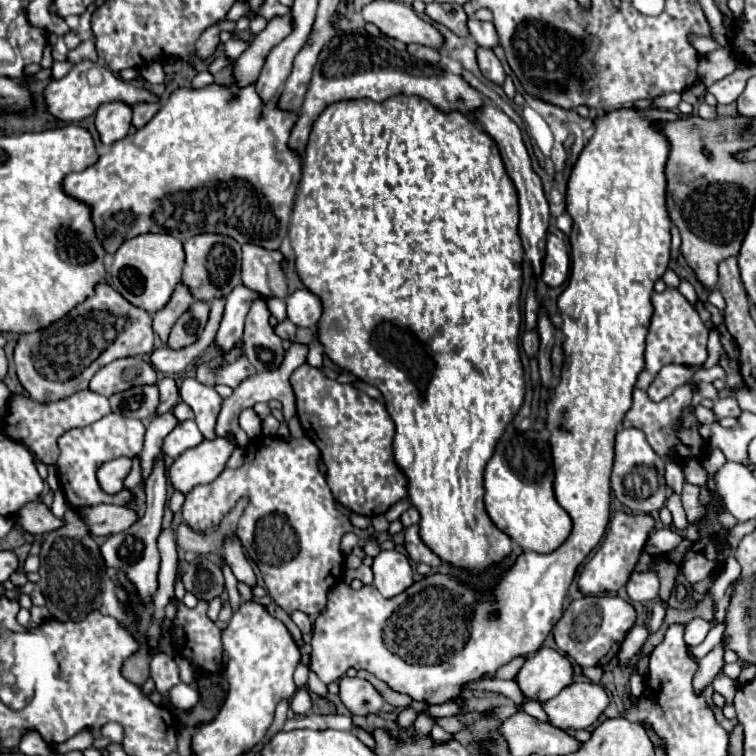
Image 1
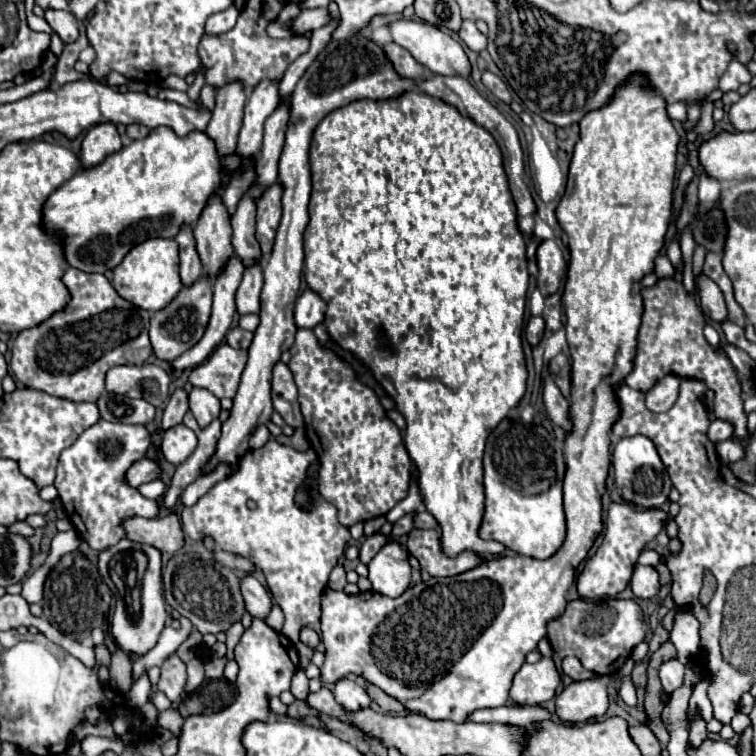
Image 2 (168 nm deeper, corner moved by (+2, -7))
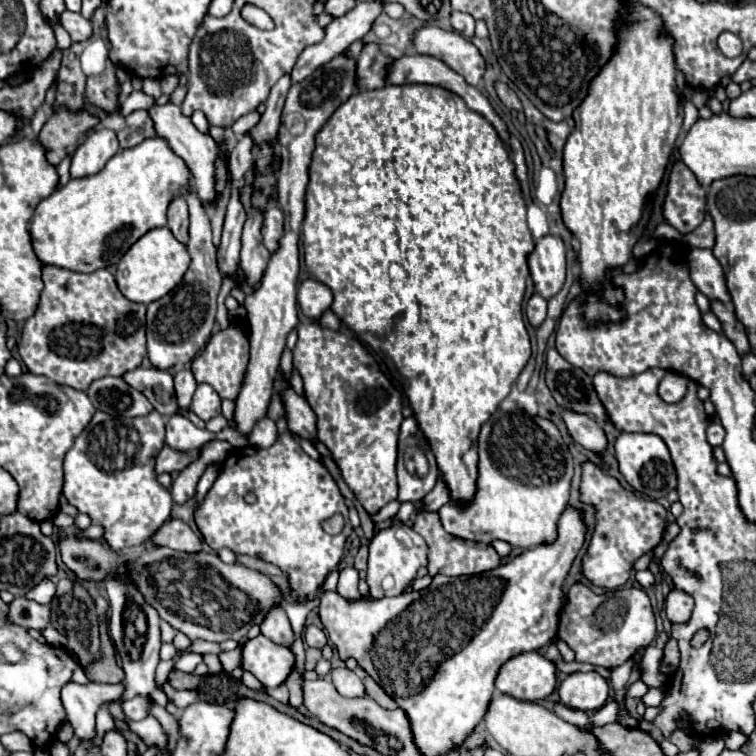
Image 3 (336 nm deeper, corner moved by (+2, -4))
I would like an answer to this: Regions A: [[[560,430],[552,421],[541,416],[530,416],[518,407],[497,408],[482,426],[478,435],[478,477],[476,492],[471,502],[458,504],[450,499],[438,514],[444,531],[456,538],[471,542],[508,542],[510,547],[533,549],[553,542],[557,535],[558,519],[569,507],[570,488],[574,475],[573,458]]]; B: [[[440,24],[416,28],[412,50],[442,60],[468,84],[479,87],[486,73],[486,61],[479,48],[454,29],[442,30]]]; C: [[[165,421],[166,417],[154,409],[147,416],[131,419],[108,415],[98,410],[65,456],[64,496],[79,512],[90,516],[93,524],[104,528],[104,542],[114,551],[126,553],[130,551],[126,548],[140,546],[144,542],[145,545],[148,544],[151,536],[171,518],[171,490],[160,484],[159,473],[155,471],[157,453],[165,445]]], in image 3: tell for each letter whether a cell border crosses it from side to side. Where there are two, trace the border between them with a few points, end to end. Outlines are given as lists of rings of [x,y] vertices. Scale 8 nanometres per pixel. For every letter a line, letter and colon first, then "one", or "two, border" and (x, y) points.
A: one
B: one
C: one

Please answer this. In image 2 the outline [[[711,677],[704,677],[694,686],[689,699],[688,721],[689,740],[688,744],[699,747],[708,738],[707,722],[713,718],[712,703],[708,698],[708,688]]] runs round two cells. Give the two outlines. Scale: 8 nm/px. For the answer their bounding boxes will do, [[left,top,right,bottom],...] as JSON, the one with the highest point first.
[[688,677,713,721],[688,709,708,747]]

